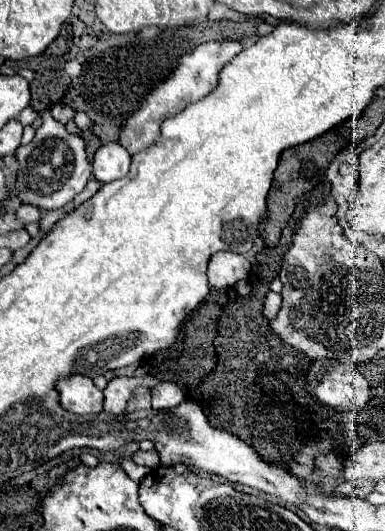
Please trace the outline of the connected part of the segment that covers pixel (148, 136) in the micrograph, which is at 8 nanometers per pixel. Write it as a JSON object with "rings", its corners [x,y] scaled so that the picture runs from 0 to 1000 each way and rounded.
{"rings":[[[579,75],[579,79],[532,79],[522,87],[512,87],[496,102],[470,109],[465,128],[444,139],[439,151],[429,151],[408,169],[397,169],[382,181],[377,200],[366,200],[351,215],[340,215],[309,252],[309,271],[340,290],[351,294],[356,286],[387,282],[392,275],[403,275],[403,267],[418,260],[418,234],[465,215],[481,200],[512,192],[517,185],[532,185],[538,177],[548,177],[569,154],[569,136],[574,128],[600,117],[621,98],[631,94],[626,83],[616,83],[610,75]]]}

